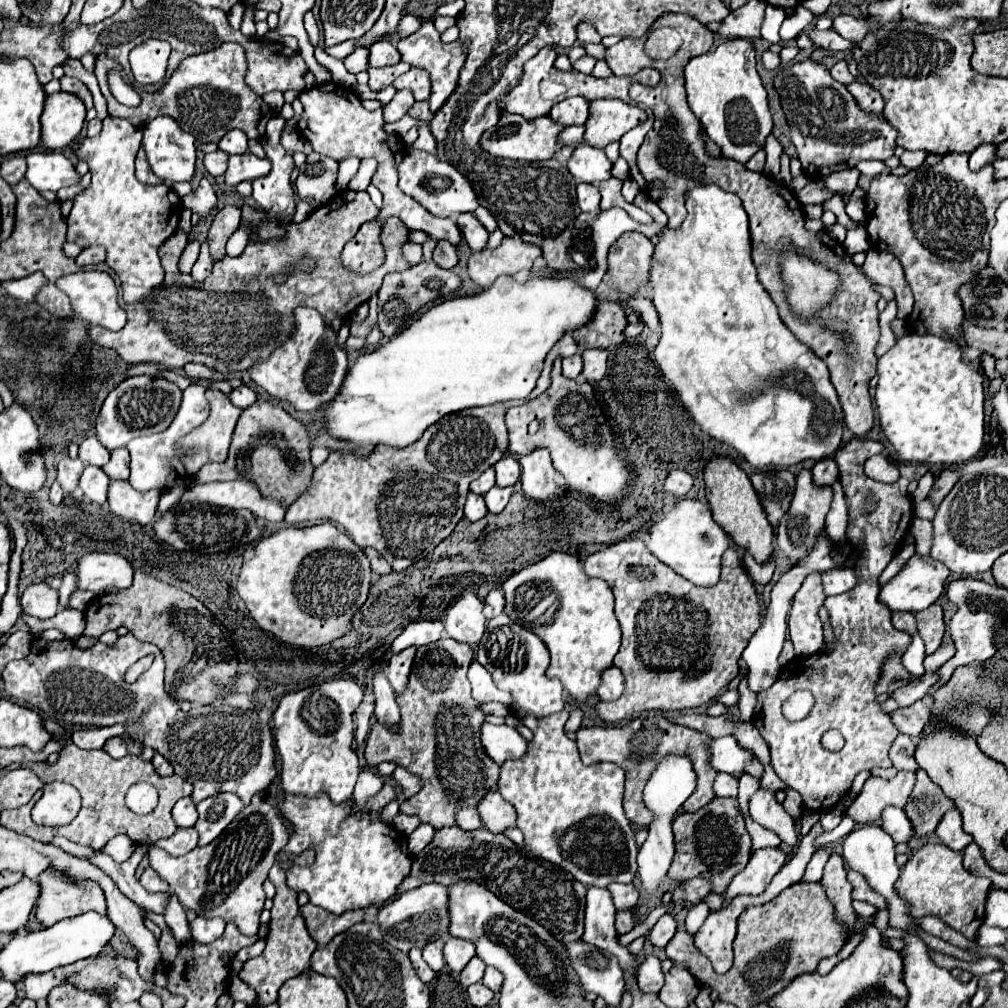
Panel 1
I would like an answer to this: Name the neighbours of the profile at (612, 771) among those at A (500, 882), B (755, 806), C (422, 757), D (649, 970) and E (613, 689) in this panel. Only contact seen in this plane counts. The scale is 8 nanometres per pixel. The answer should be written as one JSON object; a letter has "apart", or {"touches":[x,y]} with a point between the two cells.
{"A":{"touches":[557,865]},"B":"apart","C":{"touches":[470,683]},"D":"apart","E":"apart"}

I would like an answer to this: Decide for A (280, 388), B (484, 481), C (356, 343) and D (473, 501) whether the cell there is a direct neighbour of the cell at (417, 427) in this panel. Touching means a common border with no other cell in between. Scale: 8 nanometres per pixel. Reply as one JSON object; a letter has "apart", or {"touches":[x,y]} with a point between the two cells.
{"A":{"touches":[339,388]},"B":"apart","C":{"touches":[357,354]},"D":"apart"}

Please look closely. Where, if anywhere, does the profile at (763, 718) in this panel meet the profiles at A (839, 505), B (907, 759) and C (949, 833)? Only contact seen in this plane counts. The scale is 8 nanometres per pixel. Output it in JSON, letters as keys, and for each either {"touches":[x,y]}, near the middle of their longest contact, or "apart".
{"A":{"touches":[846,508]},"B":{"touches":[889,749]},"C":"apart"}

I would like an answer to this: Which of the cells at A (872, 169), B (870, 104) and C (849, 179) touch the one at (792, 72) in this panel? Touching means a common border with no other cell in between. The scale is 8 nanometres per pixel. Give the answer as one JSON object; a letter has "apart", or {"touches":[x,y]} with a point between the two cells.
{"A":{"touches":[869,159]},"B":{"touches":[858,105]},"C":{"touches":[836,171]}}

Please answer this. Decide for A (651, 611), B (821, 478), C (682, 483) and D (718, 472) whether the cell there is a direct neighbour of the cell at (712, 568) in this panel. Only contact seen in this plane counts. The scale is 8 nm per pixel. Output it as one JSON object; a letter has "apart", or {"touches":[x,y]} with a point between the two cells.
{"A":{"touches":[700,585]},"B":"apart","C":{"touches":[681,497]},"D":{"touches":[716,521]}}

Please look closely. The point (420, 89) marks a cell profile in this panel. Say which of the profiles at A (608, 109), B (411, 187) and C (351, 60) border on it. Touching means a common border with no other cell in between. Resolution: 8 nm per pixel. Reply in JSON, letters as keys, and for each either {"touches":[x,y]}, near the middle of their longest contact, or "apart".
{"A":"apart","B":"apart","C":"apart"}

